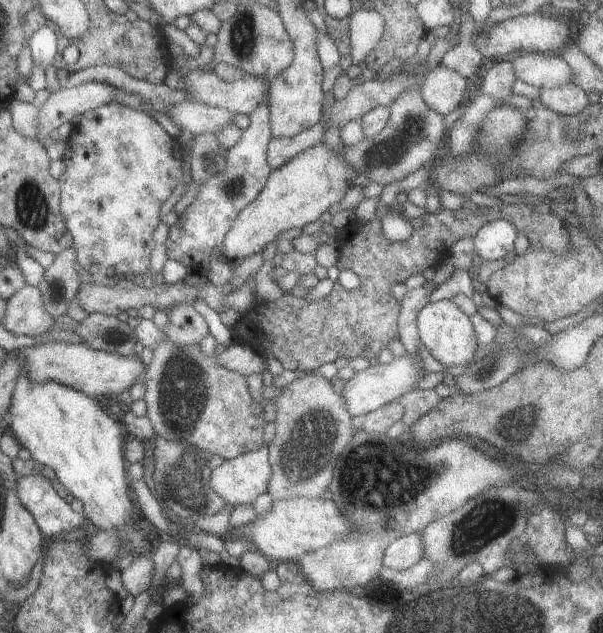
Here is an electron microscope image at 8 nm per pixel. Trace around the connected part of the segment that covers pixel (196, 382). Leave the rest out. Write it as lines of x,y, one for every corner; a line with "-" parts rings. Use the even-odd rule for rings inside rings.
159,341
150,350
151,361
143,371
142,383
146,386
146,417
155,437
181,440
223,460
263,445
264,404
251,398
245,376
215,364
216,354
201,353
197,344
177,347
169,341

